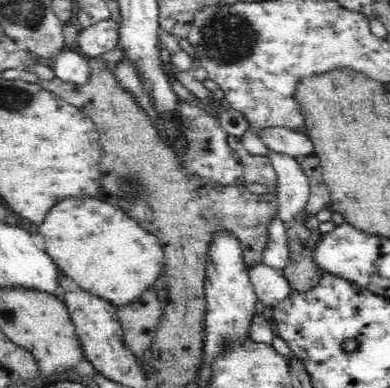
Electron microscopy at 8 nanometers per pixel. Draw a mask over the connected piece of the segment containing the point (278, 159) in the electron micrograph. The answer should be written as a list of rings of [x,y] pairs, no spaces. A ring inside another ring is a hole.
[[[270,152],[267,158],[278,177],[276,216],[288,227],[306,207],[311,189],[310,179],[304,172],[303,163],[290,155]]]

